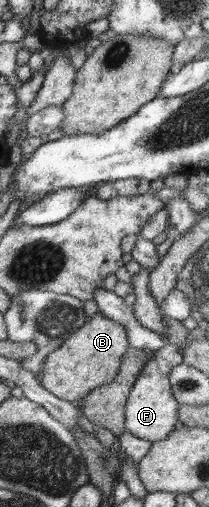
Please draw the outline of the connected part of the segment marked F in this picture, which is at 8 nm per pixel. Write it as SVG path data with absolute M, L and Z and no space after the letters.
M165 340L165 346L149 356L147 366L140 372L140 376L132 385L128 400L125 402L126 431L136 438L149 440L151 443L160 442L176 429L179 421L178 401L174 398L168 375L172 368L183 364L183 348L170 344Z

